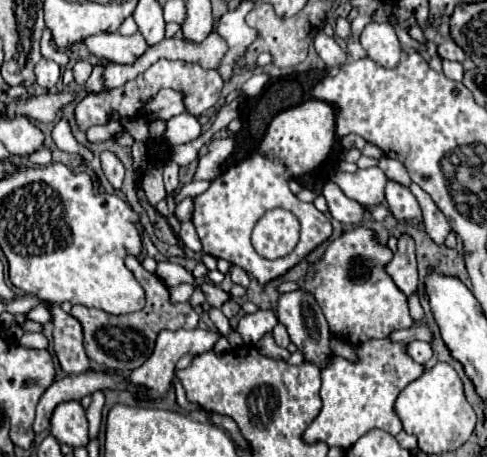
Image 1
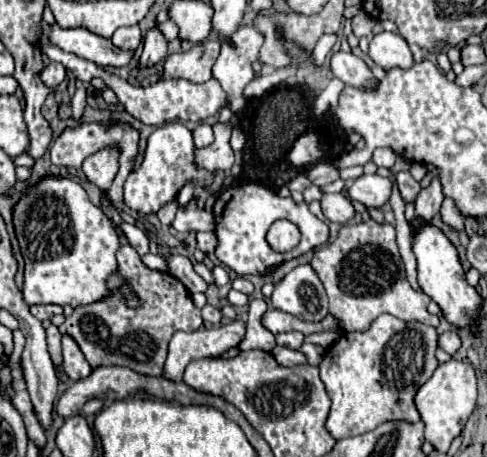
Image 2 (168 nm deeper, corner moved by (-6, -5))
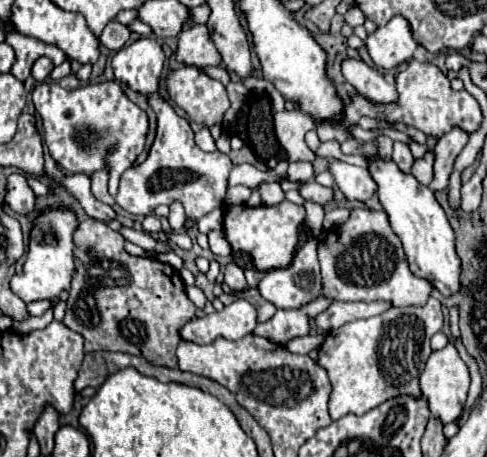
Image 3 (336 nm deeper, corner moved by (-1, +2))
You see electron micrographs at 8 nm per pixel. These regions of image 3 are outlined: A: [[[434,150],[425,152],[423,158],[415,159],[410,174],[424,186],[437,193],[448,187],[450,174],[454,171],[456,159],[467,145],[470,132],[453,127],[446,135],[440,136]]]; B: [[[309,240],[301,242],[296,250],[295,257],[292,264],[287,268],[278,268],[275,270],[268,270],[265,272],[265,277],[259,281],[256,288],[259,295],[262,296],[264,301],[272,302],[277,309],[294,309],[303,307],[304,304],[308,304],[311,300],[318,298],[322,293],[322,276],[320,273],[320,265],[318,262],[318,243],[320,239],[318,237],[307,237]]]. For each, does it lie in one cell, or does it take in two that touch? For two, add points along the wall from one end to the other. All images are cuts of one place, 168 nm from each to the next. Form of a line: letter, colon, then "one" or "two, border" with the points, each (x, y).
A: two, border (434, 150), (433, 176), (428, 186)
B: one

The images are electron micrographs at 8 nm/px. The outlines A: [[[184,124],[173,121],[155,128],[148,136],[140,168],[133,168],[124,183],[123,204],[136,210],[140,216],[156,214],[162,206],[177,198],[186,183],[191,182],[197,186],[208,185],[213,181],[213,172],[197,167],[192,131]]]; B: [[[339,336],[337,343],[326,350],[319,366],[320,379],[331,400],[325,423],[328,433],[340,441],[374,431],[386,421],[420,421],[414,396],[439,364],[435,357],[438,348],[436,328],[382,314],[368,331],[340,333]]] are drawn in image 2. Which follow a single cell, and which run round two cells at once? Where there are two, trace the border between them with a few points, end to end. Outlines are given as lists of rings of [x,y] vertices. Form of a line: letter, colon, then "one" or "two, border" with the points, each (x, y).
A: one
B: one

